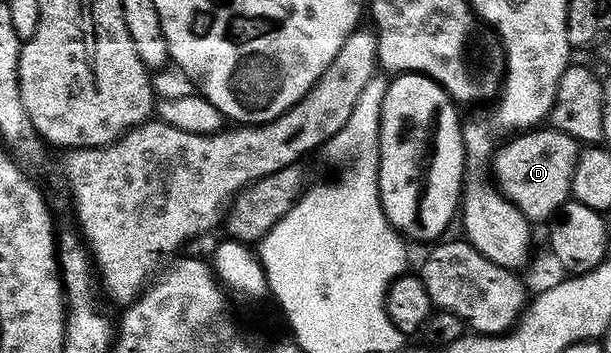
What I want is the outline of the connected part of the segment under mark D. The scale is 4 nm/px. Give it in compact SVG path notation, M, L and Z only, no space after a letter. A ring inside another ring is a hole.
M551 128L525 130L505 142L508 143L501 150L499 147L490 159L496 189L528 217L529 223L547 223L556 217L560 205L572 198L572 177L581 147L566 132Z

